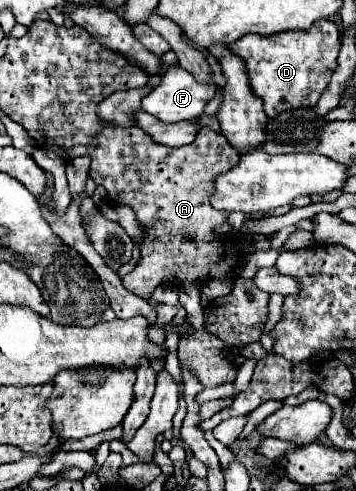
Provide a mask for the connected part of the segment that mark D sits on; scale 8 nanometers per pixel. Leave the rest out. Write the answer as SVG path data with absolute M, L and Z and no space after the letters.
M316 21L308 31L284 31L270 37L244 35L228 49L244 59L248 83L256 97L264 101L264 111L272 119L276 113L300 107L314 107L324 89L330 83L334 69L338 67L340 51L340 31L334 21Z

